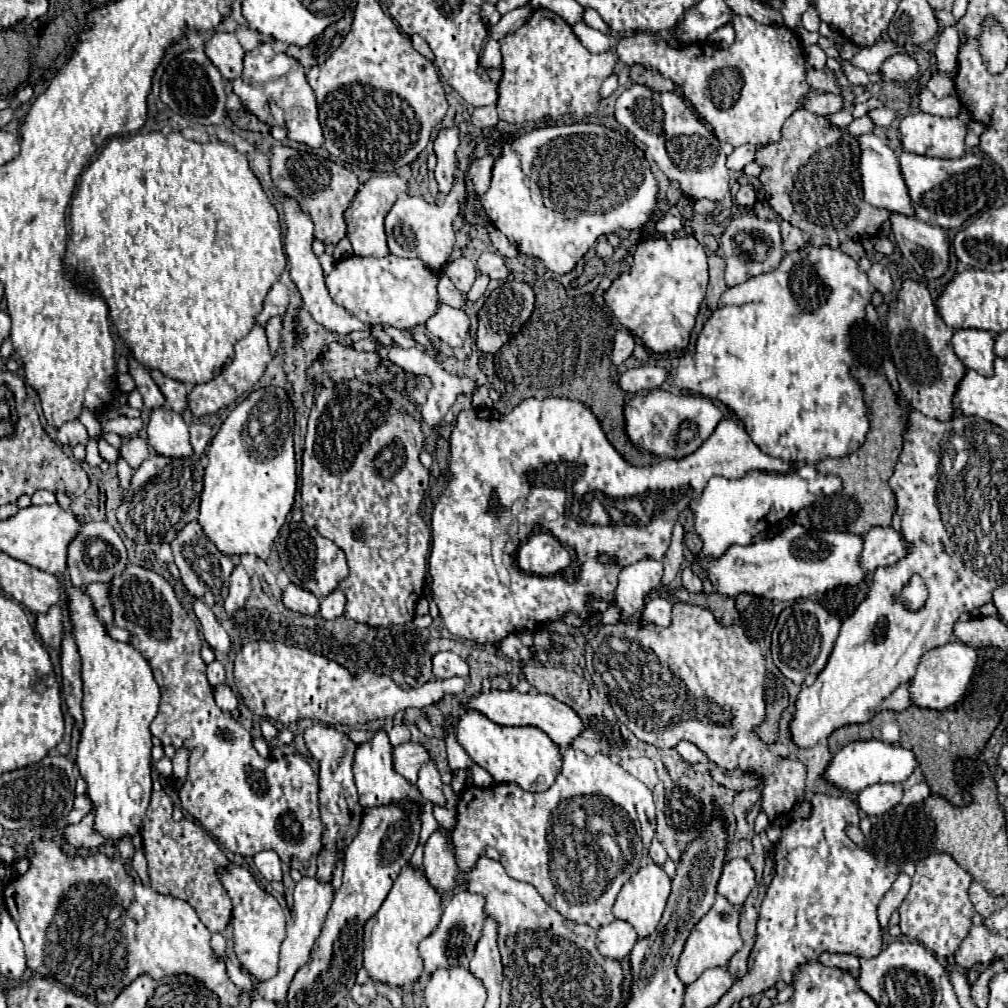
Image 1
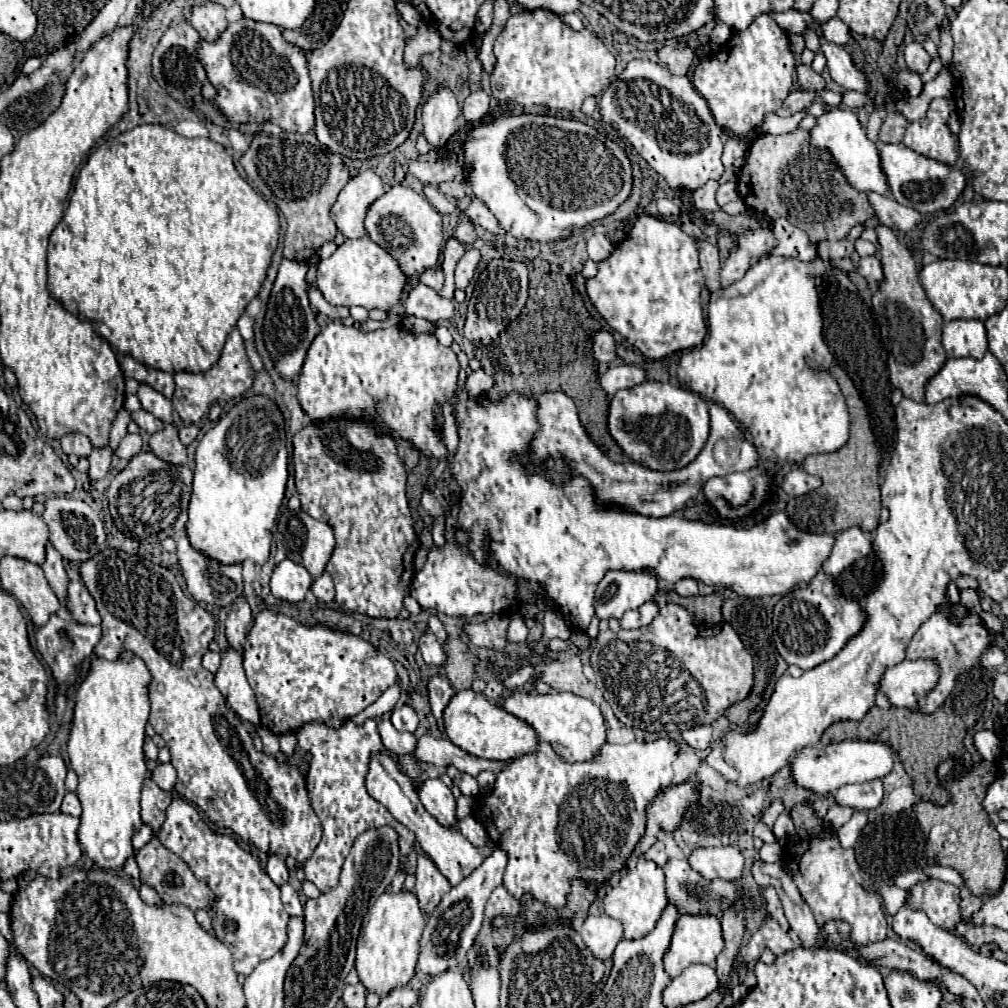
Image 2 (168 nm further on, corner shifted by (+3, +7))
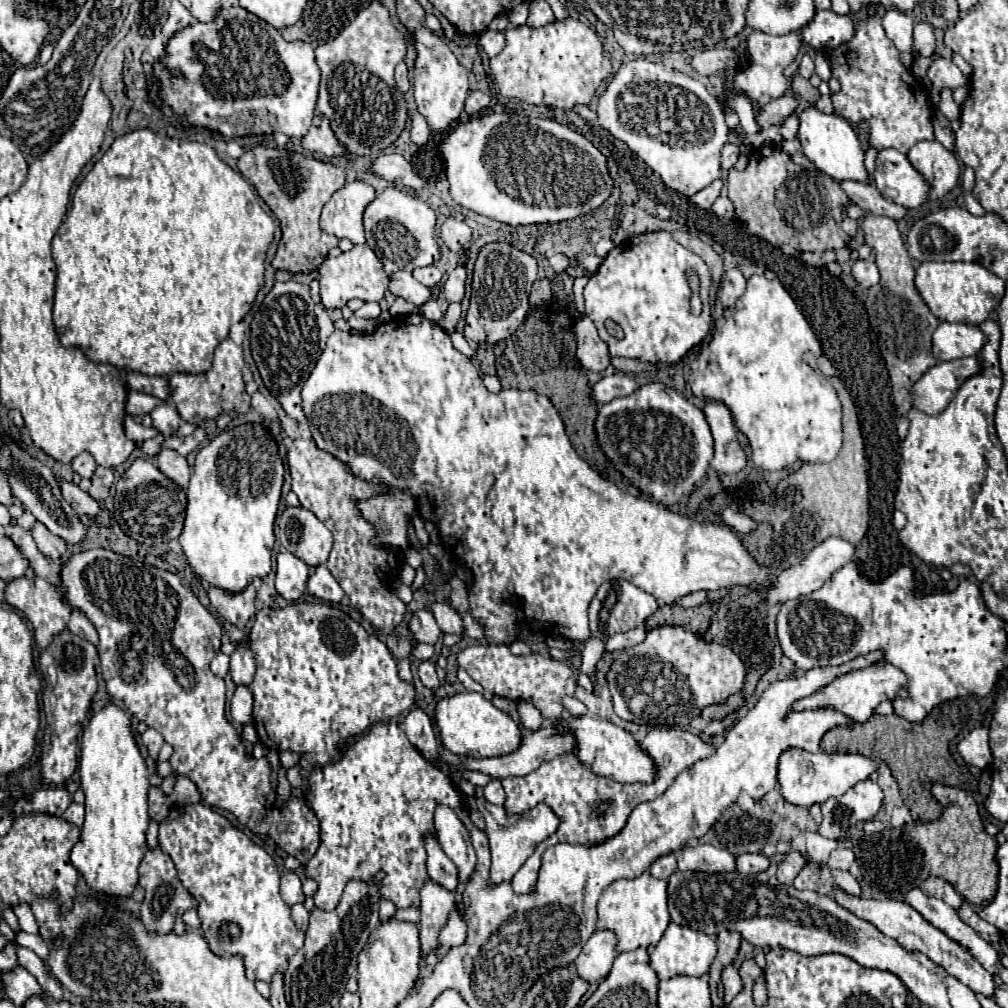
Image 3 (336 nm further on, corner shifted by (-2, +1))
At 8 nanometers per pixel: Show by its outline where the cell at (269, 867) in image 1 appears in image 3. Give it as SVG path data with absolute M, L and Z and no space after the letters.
M287 871L281 875L281 897L287 905L295 905L295 903L303 903L305 895L301 891L301 881L297 877L297 873Z

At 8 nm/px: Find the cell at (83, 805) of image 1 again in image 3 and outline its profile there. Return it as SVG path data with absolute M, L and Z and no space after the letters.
M71 803L67 807L67 811L63 813L63 819L69 821L69 823L73 823L73 825L77 825L77 827L83 825L83 817L85 817L85 809L79 803Z

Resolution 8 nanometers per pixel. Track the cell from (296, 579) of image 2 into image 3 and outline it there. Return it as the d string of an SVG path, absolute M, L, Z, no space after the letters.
M291 553L277 555L275 587L283 599L297 601L305 593L307 577L309 577L309 567L299 557Z

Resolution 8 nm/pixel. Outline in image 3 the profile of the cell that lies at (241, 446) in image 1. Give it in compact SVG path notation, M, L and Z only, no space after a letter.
M239 425L211 439L199 453L193 465L187 511L179 543L187 557L193 575L207 587L219 587L231 595L243 591L255 577L265 577L271 571L271 549L275 543L273 523L279 507L283 485L283 461L277 451L277 441L263 425Z

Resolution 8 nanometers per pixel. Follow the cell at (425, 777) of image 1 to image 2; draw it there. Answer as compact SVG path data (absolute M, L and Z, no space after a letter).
M426 779L422 781L418 795L426 811L434 815L442 825L446 827L456 825L456 815L454 815L456 801L448 785L444 785L440 779Z

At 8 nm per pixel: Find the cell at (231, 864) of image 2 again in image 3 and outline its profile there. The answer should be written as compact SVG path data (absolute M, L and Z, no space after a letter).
M173 805L169 815L159 823L159 847L173 859L183 887L195 897L203 937L211 951L219 957L239 955L245 961L247 977L251 981L271 983L275 973L283 973L289 959L303 947L303 931L291 919L291 907L279 895L277 863L263 847L251 841L227 817L213 811L209 805Z

